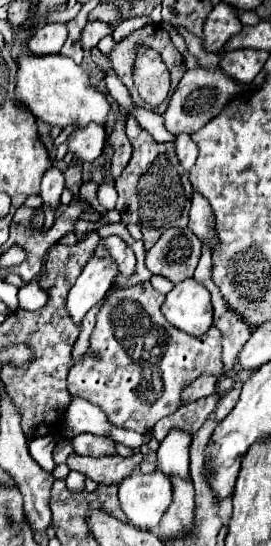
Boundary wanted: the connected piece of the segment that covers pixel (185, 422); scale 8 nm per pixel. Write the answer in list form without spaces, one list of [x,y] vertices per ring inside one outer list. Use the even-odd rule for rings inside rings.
[[[211,394],[207,398],[201,398],[201,400],[195,400],[187,406],[181,406],[175,414],[169,414],[167,418],[161,418],[153,428],[155,440],[161,442],[169,434],[169,430],[173,430],[173,428],[187,430],[187,434],[193,436],[199,430],[199,426],[203,426],[207,416],[215,410],[219,398],[221,398],[219,394]]]

